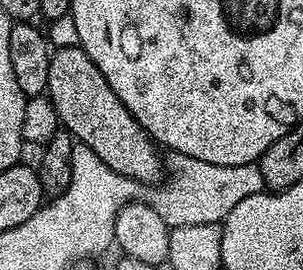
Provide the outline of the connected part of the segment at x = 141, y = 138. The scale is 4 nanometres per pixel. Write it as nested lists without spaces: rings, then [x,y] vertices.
[[[78,44],[66,45],[70,46],[52,50],[50,80],[46,91],[46,97],[54,104],[54,112],[58,112],[61,127],[77,143],[92,149],[94,156],[98,156],[106,168],[141,184],[159,183],[165,177],[166,162],[160,159],[161,151],[157,143],[144,131],[142,124],[130,116],[126,104],[114,96],[114,88],[106,84],[106,76],[98,72],[94,60],[86,56],[84,49]]]

